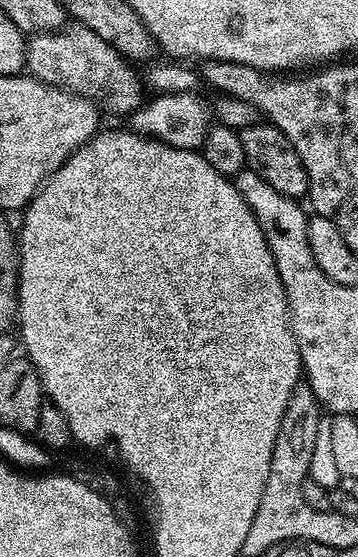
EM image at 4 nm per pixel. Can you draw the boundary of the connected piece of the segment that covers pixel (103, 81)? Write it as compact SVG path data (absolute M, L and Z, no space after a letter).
M77 23L67 24L52 33L36 33L26 43L25 72L35 81L43 81L67 93L75 93L97 105L103 114L135 113L144 103L144 81L133 64L120 56L116 47L104 43L96 31Z

